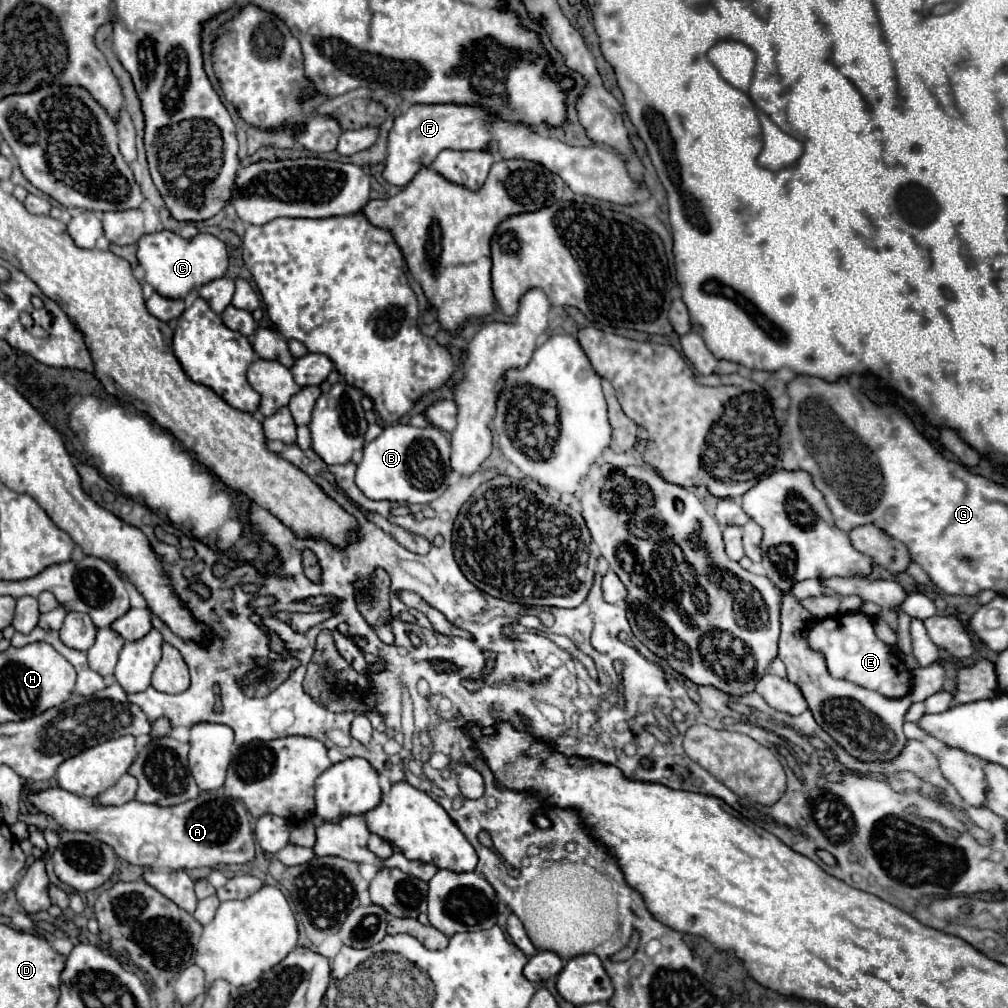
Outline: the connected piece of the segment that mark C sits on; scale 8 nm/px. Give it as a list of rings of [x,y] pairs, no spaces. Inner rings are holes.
[[[172,231],[148,233],[138,241],[138,263],[146,273],[146,283],[154,287],[162,297],[180,297],[184,299],[192,289],[198,289],[218,277],[228,269],[226,245],[208,233],[200,233],[192,239],[184,239]]]

